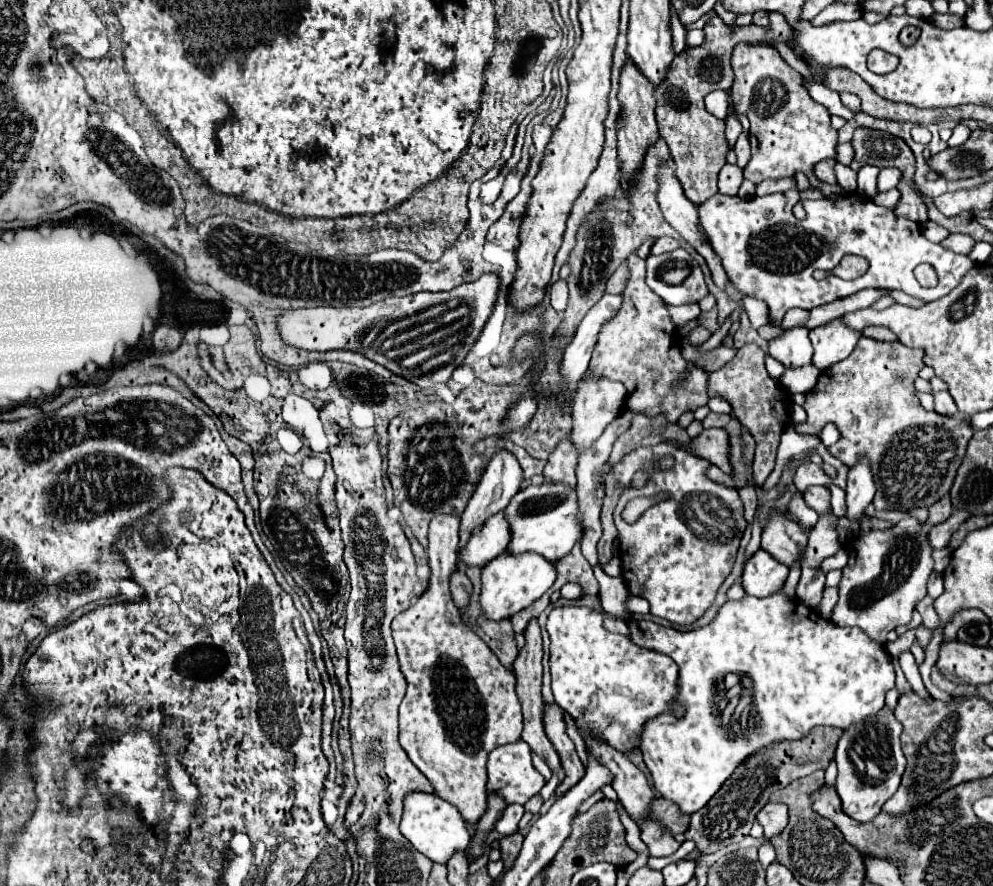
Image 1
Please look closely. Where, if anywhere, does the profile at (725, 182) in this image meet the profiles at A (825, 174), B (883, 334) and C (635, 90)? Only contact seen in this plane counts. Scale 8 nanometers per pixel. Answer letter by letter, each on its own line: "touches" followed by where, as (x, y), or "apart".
A: apart
B: apart
C: apart

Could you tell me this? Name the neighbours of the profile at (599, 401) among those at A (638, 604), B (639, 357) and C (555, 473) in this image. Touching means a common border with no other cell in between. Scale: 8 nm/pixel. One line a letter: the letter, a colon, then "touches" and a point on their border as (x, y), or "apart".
A: apart
B: touches (613, 380)
C: touches (573, 444)

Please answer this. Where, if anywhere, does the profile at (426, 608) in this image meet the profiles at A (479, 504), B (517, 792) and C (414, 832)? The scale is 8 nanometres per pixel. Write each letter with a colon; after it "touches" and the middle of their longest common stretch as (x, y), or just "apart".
A: touches (458, 537)
B: touches (487, 760)
C: touches (453, 805)

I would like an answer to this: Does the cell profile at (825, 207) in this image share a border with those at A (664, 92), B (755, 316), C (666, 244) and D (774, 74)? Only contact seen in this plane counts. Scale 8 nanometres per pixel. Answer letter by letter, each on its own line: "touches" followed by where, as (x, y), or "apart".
A: touches (708, 197)
B: touches (765, 303)
C: apart
D: touches (834, 198)

